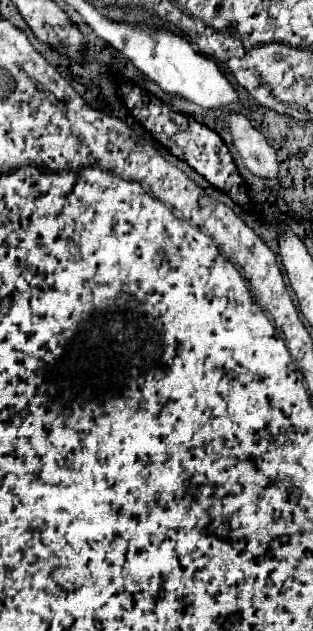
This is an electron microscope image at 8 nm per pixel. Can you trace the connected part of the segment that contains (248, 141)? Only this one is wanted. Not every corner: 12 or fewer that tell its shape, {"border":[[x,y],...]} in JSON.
{"border":[[238,112],[226,126],[244,166],[256,176],[278,174],[276,152]]}

